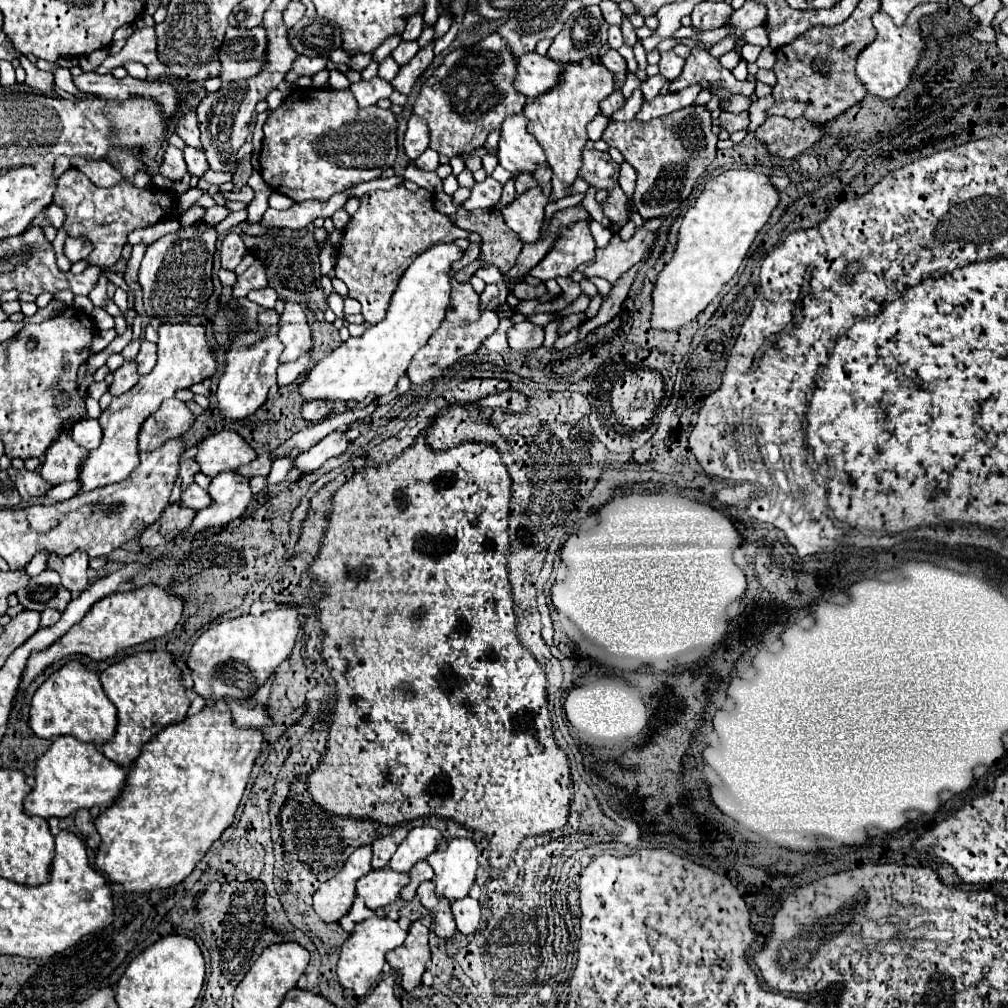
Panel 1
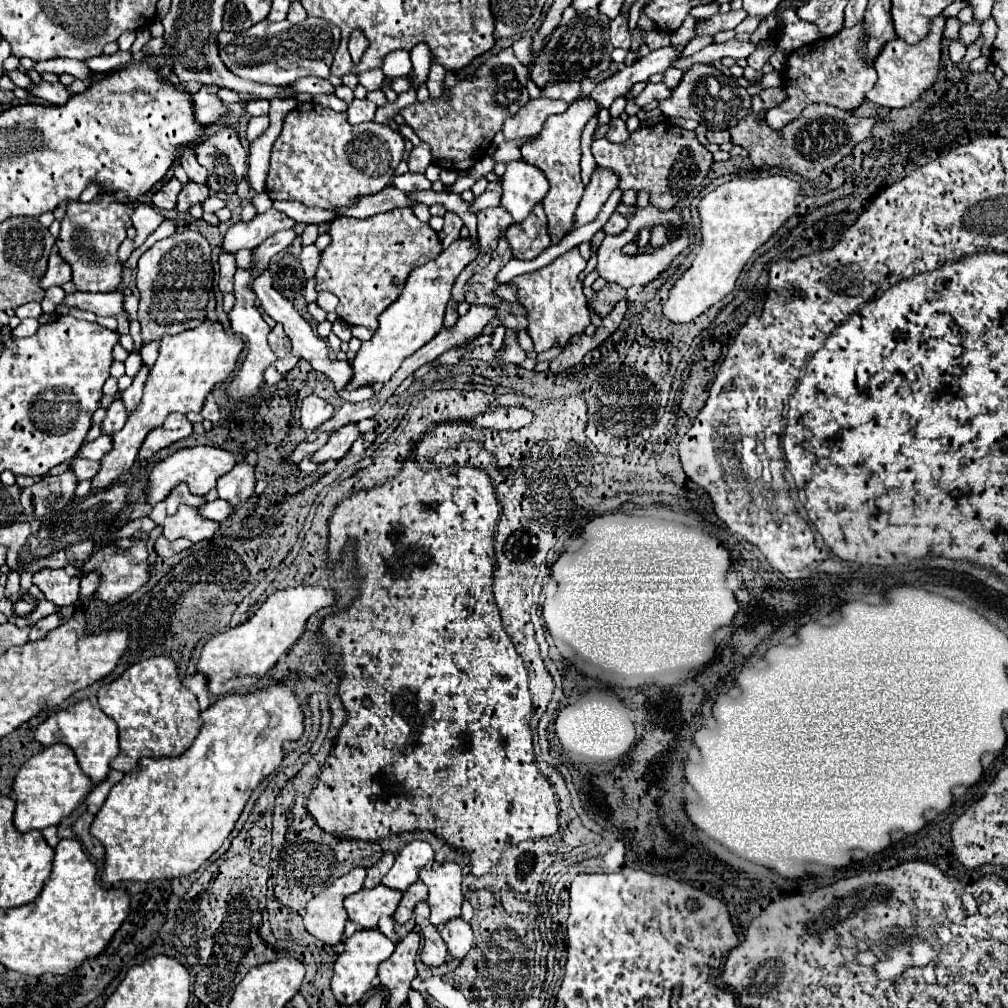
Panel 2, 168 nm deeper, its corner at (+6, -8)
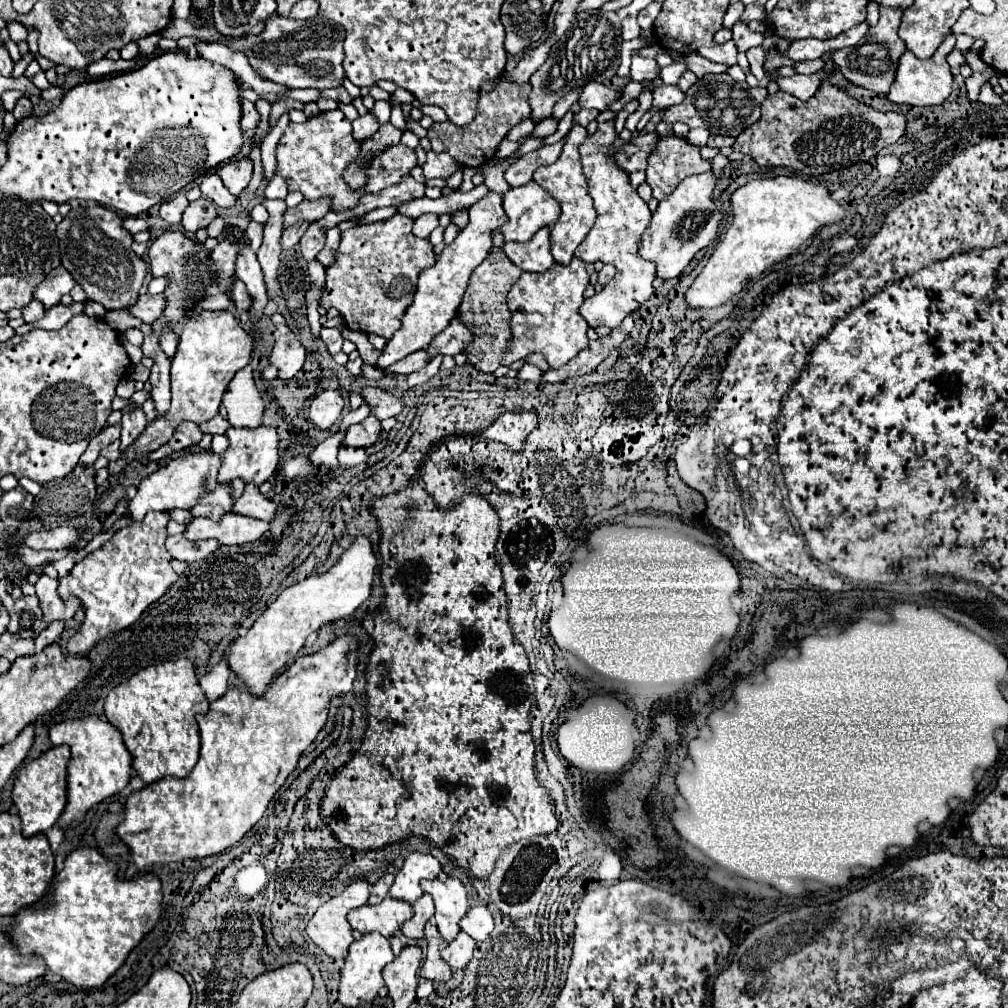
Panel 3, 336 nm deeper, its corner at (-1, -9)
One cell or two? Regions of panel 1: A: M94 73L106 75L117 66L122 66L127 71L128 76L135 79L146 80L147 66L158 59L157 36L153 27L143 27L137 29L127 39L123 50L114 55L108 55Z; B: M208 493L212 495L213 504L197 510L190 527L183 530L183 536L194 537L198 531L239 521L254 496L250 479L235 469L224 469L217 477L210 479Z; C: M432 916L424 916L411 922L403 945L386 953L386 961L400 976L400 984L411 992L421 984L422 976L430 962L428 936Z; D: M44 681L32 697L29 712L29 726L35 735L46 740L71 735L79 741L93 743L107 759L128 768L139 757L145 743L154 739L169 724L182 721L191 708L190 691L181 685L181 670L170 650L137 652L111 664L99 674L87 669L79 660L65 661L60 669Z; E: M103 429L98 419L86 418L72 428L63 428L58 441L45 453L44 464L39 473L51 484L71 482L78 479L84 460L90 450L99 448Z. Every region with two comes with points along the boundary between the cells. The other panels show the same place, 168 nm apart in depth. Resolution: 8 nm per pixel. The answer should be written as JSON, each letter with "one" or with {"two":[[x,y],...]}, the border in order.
{"A":{"two":[[121,65],[127,60],[136,60],[146,66]]},"B":"one","C":"one","D":{"two":[[99,674],[104,693],[112,700],[117,718],[112,739],[101,748]]},"E":{"two":[[69,429],[69,435],[72,440],[89,450]]}}

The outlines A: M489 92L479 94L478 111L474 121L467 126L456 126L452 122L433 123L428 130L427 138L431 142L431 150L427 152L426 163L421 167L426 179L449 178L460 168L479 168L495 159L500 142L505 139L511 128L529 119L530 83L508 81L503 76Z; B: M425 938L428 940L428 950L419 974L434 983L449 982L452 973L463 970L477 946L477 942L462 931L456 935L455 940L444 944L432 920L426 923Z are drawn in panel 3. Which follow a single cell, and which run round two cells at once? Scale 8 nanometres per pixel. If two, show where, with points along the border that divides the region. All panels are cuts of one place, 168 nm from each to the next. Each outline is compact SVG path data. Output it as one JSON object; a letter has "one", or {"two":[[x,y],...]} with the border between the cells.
{"A":{"two":[[431,150],[445,151],[461,167]]},"B":{"two":[[444,944],[440,949],[440,956],[453,972]]}}

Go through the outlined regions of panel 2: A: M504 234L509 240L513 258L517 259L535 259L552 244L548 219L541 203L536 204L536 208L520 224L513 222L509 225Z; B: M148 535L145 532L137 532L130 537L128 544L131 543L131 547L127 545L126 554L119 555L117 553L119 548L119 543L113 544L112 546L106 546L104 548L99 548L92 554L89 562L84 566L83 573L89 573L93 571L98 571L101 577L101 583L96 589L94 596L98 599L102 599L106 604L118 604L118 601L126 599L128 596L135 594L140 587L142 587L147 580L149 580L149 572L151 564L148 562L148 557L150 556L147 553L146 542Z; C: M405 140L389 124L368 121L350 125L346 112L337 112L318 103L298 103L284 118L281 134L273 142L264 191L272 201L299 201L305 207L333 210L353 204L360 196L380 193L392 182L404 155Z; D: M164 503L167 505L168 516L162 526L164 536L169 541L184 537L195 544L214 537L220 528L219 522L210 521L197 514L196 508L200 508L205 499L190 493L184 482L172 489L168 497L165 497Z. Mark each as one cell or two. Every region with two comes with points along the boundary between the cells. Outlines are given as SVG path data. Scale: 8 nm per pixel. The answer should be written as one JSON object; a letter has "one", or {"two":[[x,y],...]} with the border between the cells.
{"A":"one","B":"one","C":"one","D":{"two":[[195,508],[182,503],[173,514],[168,516]]}}

